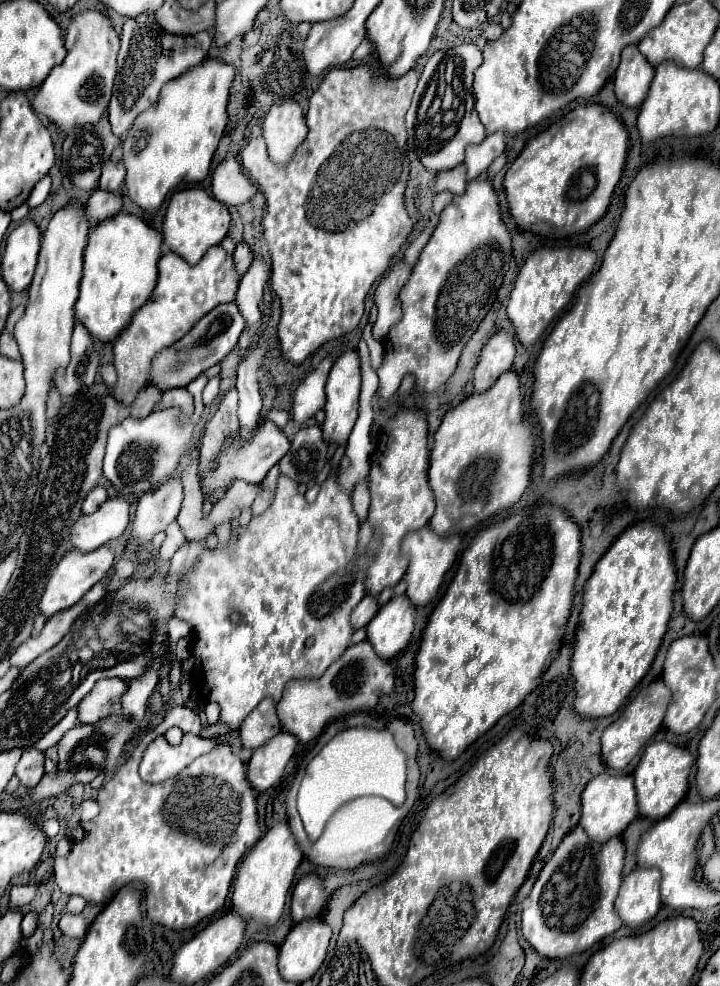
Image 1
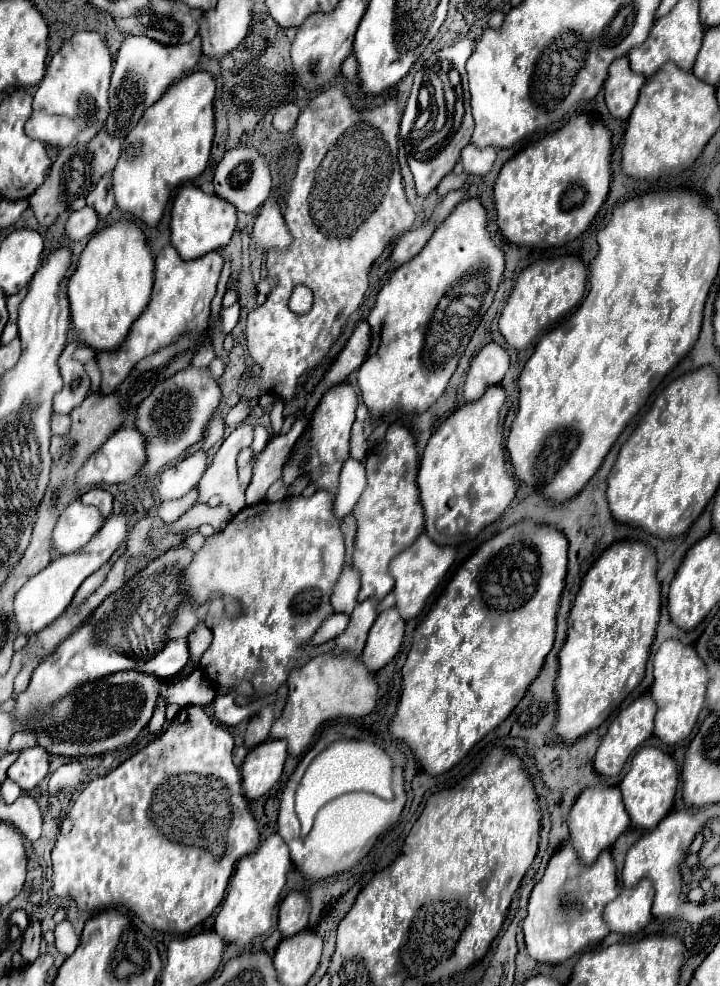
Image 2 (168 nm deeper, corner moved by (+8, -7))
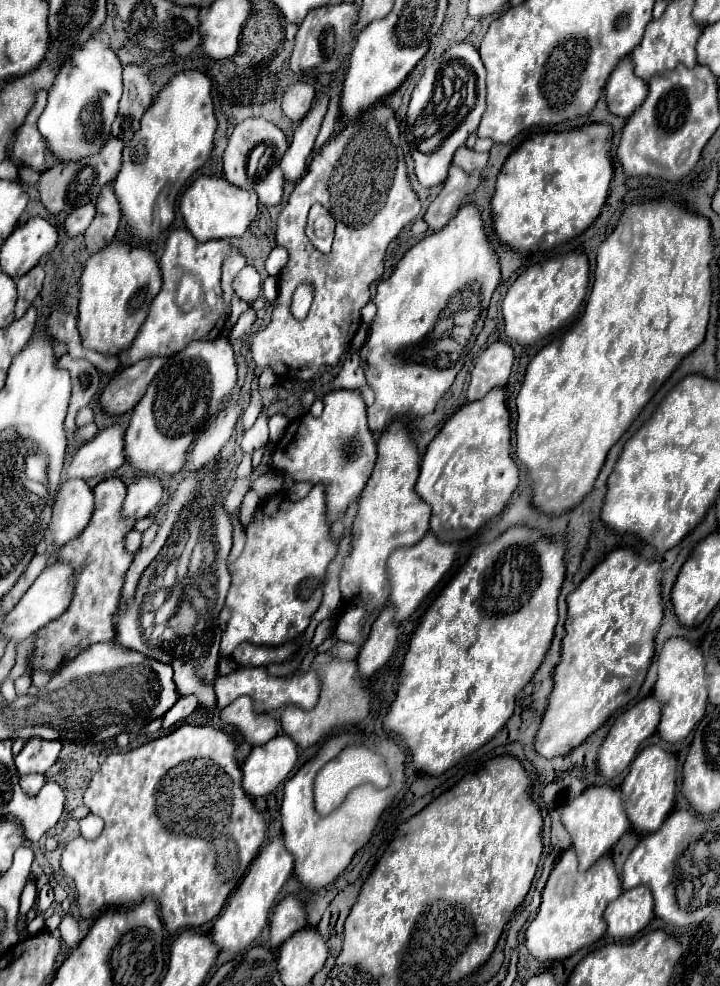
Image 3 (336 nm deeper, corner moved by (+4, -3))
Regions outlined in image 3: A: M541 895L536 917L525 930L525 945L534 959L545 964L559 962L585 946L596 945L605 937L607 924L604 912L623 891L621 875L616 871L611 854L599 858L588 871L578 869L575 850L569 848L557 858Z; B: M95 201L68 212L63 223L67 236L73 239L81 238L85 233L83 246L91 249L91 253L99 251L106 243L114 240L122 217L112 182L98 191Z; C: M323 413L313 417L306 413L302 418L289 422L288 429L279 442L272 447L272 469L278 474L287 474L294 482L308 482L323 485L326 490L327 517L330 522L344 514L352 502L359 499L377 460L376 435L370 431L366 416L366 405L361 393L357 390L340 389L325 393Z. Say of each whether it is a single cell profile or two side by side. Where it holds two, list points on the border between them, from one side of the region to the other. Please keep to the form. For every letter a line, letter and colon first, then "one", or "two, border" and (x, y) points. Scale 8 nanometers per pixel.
A: one
B: two, border (94, 203), (95, 214), (85, 232)
C: one

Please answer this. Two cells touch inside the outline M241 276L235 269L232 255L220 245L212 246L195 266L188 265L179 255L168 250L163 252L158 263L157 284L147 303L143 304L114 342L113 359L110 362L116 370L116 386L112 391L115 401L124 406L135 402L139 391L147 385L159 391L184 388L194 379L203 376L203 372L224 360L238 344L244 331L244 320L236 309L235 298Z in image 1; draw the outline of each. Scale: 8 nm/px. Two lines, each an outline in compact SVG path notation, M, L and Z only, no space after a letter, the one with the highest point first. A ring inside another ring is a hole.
M220 245L212 246L210 250L207 250L207 253L195 266L188 265L179 255L165 250L159 259L157 284L149 300L133 314L129 325L110 344L110 347L113 346L113 359L110 358L110 362L116 370L116 386L112 391L115 401L123 403L124 406L133 404L139 391L146 388L151 381L155 357L164 348L173 346L173 344L182 340L195 327L195 324L209 314L211 310L214 310L220 304L233 303L240 281L241 276L235 269L235 261L233 261L232 255L227 254L226 250Z
M235 302L220 304L211 310L182 340L168 348L164 348L153 362L150 386L164 392L175 388L184 388L194 379L203 376L203 372L224 360L238 344L244 331L244 320L240 317Z

